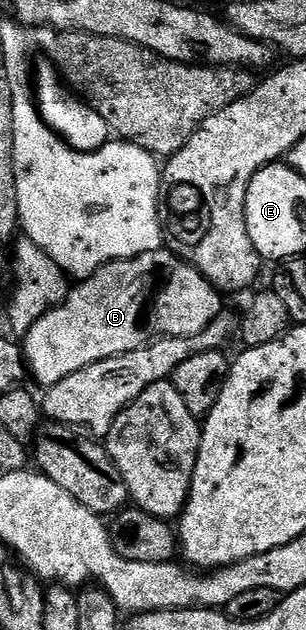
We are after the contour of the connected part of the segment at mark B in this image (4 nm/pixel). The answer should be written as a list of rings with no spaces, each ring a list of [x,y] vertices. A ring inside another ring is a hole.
[[[159,249],[152,253],[144,253],[137,255],[131,259],[117,259],[114,263],[105,263],[92,277],[81,280],[77,285],[71,286],[70,295],[56,309],[52,309],[48,313],[44,313],[44,317],[40,317],[40,321],[36,321],[36,325],[32,325],[32,329],[24,336],[24,352],[25,363],[29,374],[42,389],[56,385],[56,381],[64,381],[64,377],[68,377],[68,373],[76,373],[80,369],[84,369],[88,365],[92,365],[96,361],[104,361],[108,357],[116,357],[123,355],[129,351],[135,351],[141,347],[147,346],[155,337],[193,337],[199,335],[202,330],[208,326],[210,322],[223,314],[222,307],[223,296],[218,288],[211,285],[192,264],[184,259],[179,259],[172,251]]]

